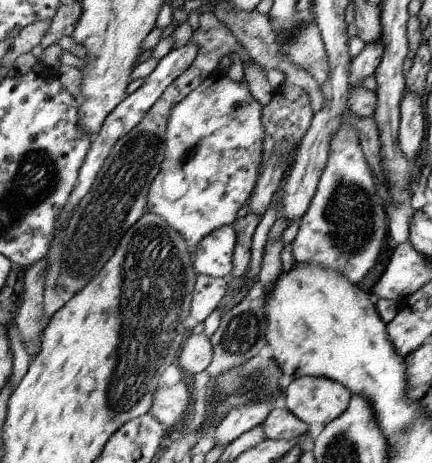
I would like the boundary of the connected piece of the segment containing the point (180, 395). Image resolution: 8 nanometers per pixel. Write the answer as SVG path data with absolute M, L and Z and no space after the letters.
M181 380L170 387L157 388L153 394L151 414L166 428L174 426L183 420L187 406L190 405L191 394L188 386Z

